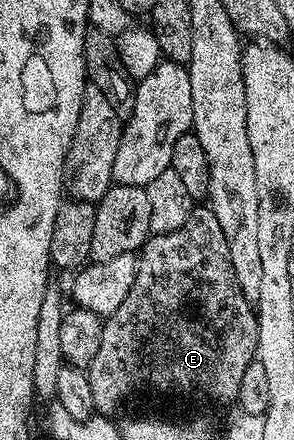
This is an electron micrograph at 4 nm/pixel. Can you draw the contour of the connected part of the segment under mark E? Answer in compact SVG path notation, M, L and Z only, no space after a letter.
M211 207L193 208L191 215L178 227L178 231L169 233L158 233L149 236L144 243L144 248L139 250L137 274L134 275L133 287L130 293L123 299L122 305L113 314L106 317L104 330L102 331L102 343L98 343L98 355L88 364L86 370L90 391L94 391L94 407L97 414L112 415L114 411L123 403L127 397L132 397L135 393L140 393L143 389L157 389L160 393L168 393L171 389L181 389L188 393L191 389L197 389L200 393L205 393L212 401L235 402L238 395L238 386L242 383L242 371L250 367L250 363L257 356L256 336L260 330L258 315L254 310L253 302L243 297L239 289L238 279L235 278L234 268L231 266L230 249L226 245L226 238L222 235L221 225L218 223L218 215L214 215Z

